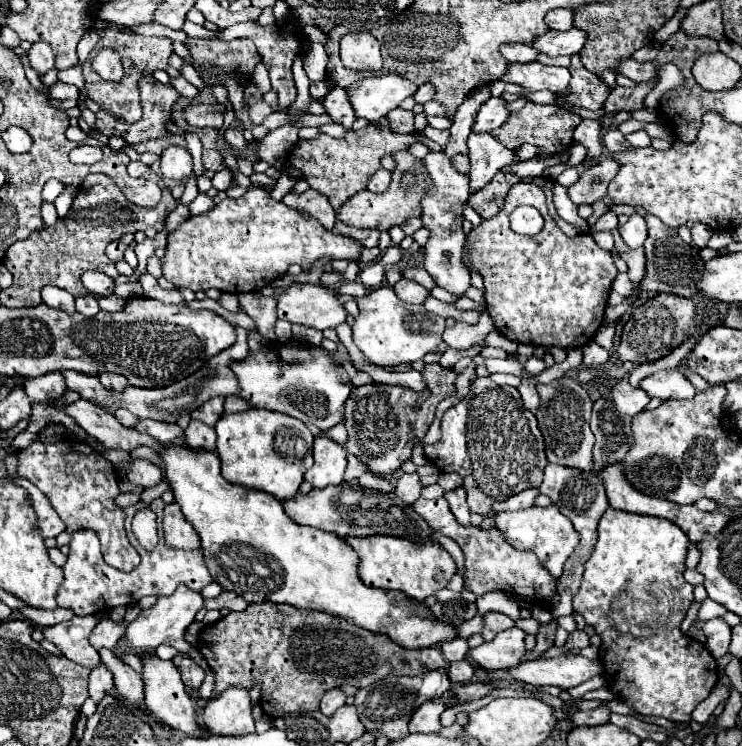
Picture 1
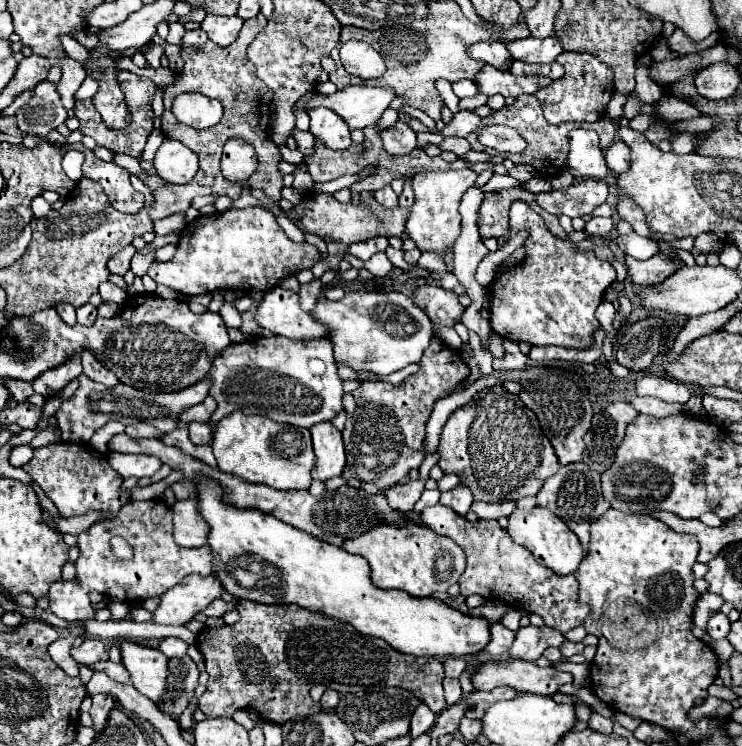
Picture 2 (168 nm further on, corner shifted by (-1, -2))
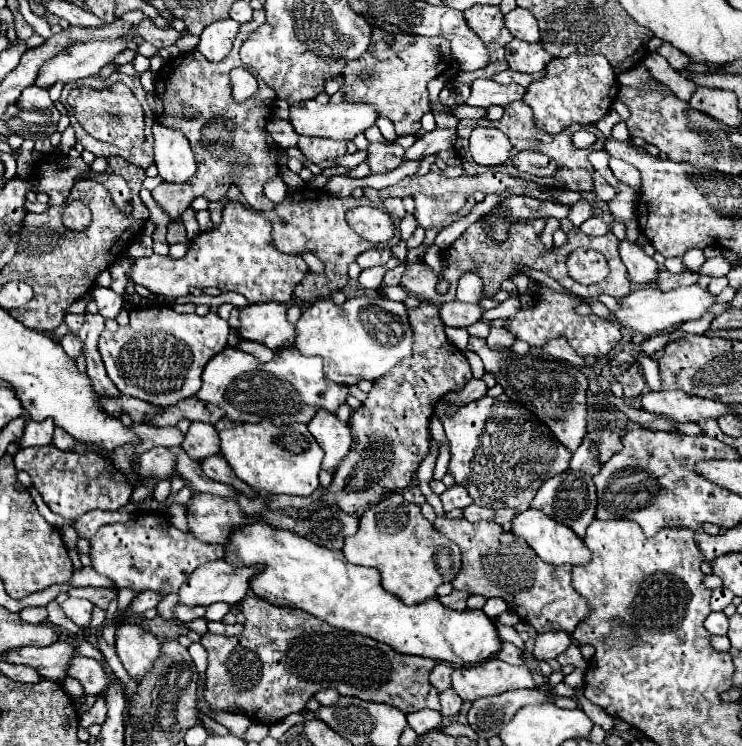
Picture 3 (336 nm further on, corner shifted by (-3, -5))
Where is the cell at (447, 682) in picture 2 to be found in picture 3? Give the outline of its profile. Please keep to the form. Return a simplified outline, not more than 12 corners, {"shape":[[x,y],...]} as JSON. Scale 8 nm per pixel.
{"shape":[[453,690],[439,694],[441,714],[445,718],[457,716],[461,698]]}

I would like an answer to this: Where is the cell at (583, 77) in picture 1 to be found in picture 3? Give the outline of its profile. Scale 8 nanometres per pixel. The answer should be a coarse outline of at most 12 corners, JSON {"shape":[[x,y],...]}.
{"shape":[[605,56],[553,58],[523,102],[547,134],[595,124],[617,74]]}

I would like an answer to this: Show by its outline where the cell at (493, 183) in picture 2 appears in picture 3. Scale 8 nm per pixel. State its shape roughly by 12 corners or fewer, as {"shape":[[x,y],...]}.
{"shape":[[447,302],[441,318],[447,326],[467,328],[483,318],[479,304]]}

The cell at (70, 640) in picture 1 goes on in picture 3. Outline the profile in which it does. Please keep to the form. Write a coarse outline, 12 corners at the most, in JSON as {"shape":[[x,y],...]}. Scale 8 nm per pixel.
{"shape":[[103,696],[91,706],[85,716],[81,716],[81,726],[91,724],[101,726],[107,716]]}

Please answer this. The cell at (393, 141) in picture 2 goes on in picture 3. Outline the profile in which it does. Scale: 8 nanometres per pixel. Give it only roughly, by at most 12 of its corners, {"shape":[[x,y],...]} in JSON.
{"shape":[[369,144],[371,174],[385,174],[403,162],[405,148]]}

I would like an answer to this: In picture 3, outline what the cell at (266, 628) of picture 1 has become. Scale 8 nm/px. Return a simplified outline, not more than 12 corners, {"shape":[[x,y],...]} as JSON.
{"shape":[[243,600],[203,634],[205,700],[261,724],[321,688],[441,710],[435,660]]}

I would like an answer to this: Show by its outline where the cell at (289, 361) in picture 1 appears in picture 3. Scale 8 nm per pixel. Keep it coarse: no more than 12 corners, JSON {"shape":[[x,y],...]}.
{"shape":[[293,346],[225,348],[197,398],[237,422],[309,422],[349,396]]}

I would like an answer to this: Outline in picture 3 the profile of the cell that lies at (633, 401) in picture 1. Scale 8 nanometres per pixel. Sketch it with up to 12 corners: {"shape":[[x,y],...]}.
{"shape":[[609,428],[591,430],[571,468],[595,476],[623,444]]}

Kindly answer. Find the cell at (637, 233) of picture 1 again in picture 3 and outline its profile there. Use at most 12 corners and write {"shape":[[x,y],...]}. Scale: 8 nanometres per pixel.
{"shape":[[623,240],[621,260],[635,284],[655,284],[659,264]]}

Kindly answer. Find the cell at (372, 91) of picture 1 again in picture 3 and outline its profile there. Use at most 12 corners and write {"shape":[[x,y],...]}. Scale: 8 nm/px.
{"shape":[[295,102],[299,136],[353,140],[377,112],[351,102]]}

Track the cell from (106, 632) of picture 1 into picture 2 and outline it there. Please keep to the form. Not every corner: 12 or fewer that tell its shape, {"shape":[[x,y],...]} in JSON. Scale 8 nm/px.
{"shape":[[99,637],[85,639],[71,649],[77,663],[93,665],[109,659]]}

